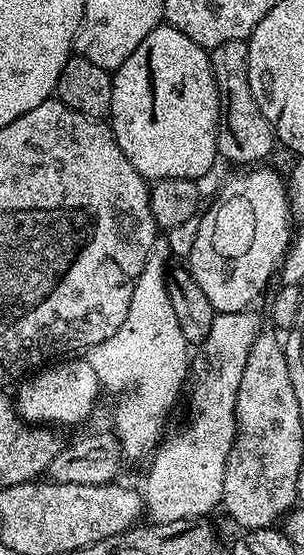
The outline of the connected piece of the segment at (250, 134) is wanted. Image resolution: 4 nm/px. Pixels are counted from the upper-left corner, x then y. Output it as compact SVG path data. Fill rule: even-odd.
M225 40L212 49L209 61L215 74L218 92L223 94L221 121L217 123L217 151L237 166L253 166L275 148L273 127L263 118L249 89L249 46L243 40Z

